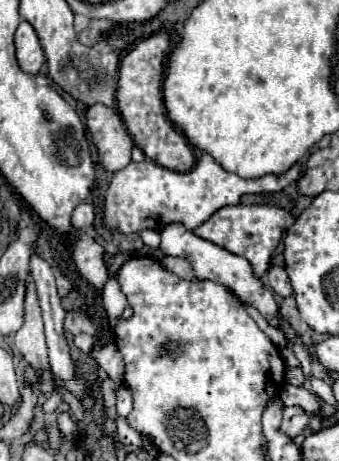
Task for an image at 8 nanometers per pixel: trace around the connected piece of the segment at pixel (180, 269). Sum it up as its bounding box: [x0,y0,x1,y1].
[160,257,200,281]

